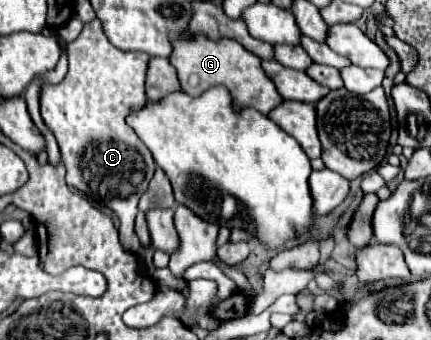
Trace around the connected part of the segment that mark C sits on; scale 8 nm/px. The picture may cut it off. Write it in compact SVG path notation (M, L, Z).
M98 19L83 26L82 33L67 45L68 73L56 83L40 89L40 113L54 133L66 165L66 183L104 203L120 219L120 243L136 253L140 241L134 233L138 199L146 191L156 163L150 149L126 125L126 115L146 105L144 79L148 67L146 53L120 51L106 39Z

